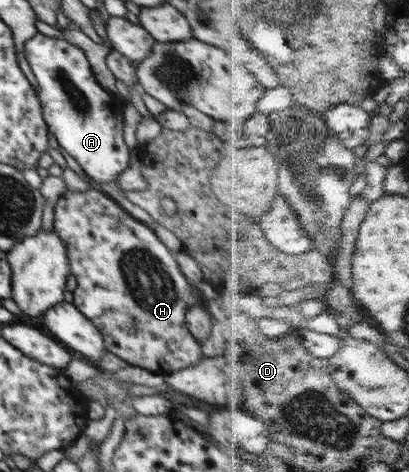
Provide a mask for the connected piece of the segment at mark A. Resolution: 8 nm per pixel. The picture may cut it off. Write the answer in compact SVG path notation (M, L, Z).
M37 33L25 41L24 56L36 76L37 96L49 132L84 172L98 182L120 191L117 175L129 166L129 152L123 138L124 102L109 94L97 82L83 49L66 39Z

